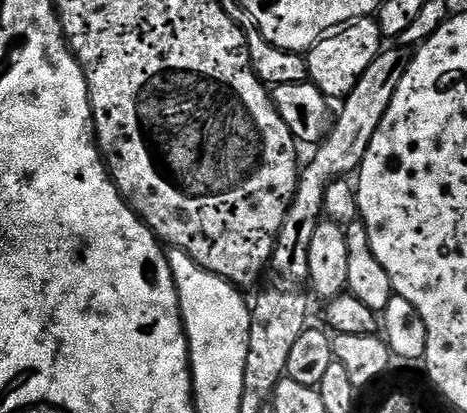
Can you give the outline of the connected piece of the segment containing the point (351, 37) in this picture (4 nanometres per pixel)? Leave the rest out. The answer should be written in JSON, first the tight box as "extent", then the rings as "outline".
{"extent":[307,17,385,99],"outline":[[[363,17],[360,21],[353,21],[344,25],[338,31],[322,37],[311,49],[308,49],[307,75],[310,84],[315,85],[329,99],[342,99],[357,87],[357,79],[365,75],[369,63],[377,59],[377,55],[385,48],[383,32],[379,30],[378,20]]]}

